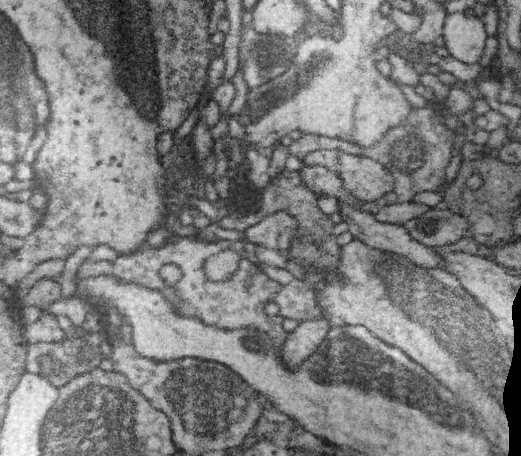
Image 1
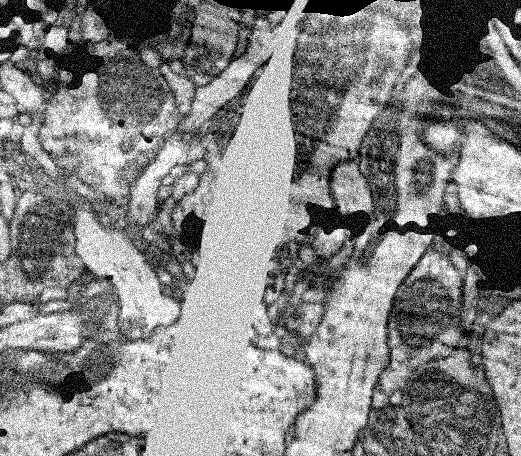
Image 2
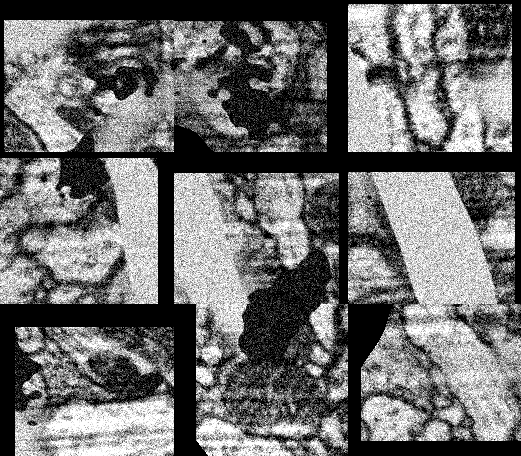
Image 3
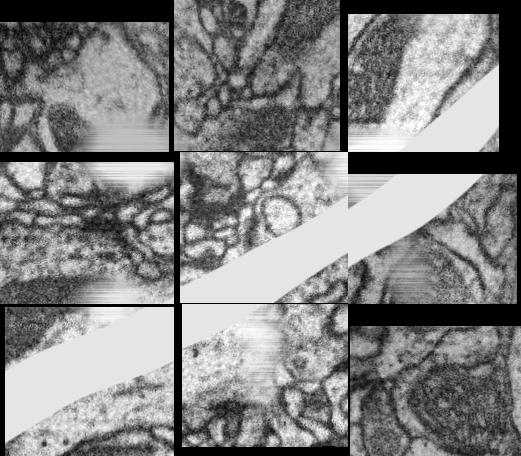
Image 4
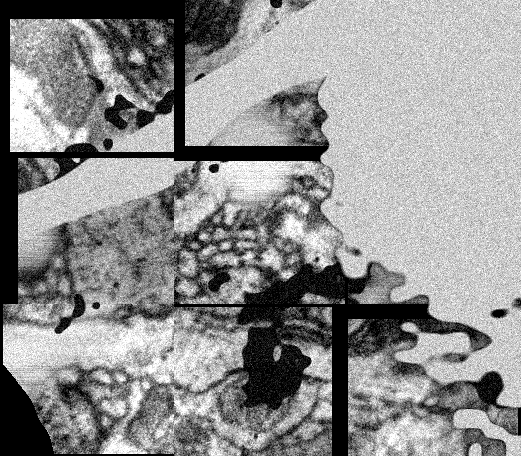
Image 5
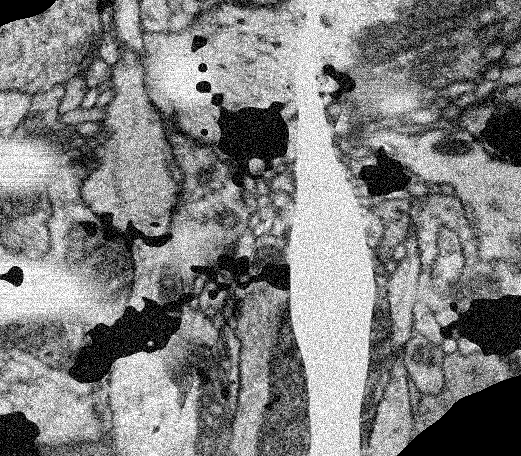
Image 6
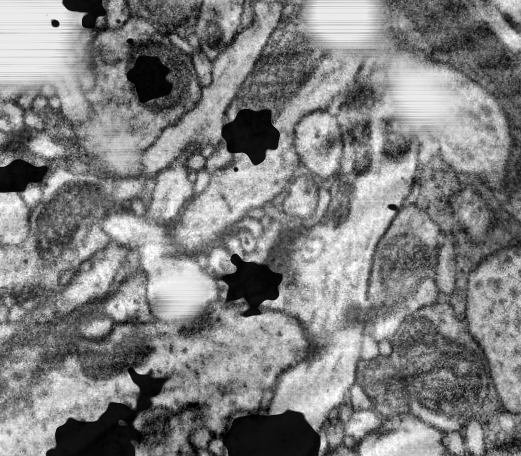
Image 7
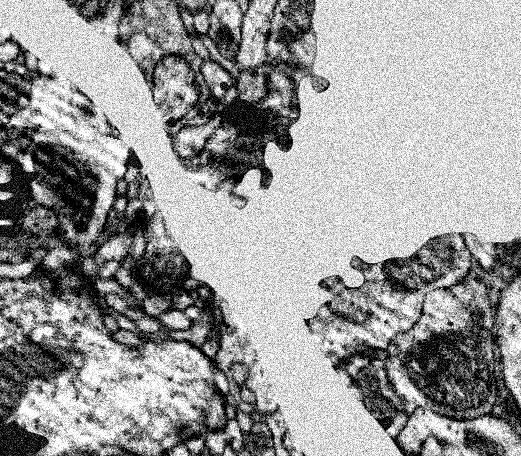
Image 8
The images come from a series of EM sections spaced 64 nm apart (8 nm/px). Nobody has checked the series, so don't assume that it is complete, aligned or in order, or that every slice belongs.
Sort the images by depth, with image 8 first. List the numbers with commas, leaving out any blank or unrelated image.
8, 4, 1, 6, 5, 2, 7, 3

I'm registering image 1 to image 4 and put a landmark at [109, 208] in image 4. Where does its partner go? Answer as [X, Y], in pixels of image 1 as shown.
[234, 100]

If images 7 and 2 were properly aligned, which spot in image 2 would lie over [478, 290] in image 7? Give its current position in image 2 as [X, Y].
[493, 338]

